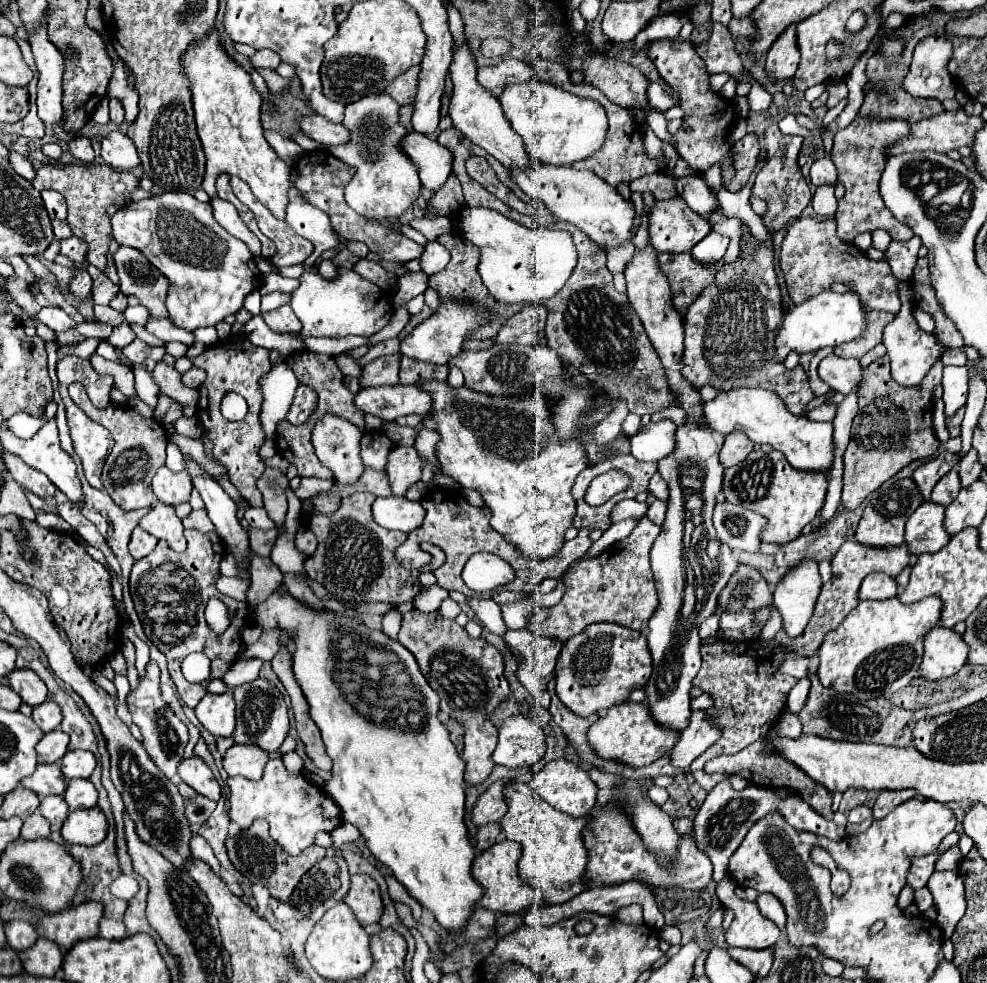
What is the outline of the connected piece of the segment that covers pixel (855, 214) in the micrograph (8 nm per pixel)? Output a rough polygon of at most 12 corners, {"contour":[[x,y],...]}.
{"contour":[[856,116],[834,136],[832,162],[846,194],[834,216],[840,240],[886,230],[914,236],[878,188],[886,150],[904,120]]}

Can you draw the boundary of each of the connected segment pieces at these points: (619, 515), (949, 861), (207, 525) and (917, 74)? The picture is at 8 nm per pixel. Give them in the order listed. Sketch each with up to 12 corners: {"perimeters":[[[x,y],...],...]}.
{"perimeters":[[[622,500],[610,514],[612,522],[640,520],[648,504]],[[958,846],[948,848],[936,860],[936,870],[956,870],[962,860]],[[206,508],[192,510],[182,520],[184,528],[214,530]],[[918,42],[902,88],[912,96],[954,98],[948,72],[952,44]]]}

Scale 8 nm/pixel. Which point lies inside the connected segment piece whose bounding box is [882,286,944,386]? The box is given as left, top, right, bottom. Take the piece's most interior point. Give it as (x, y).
(913, 352)

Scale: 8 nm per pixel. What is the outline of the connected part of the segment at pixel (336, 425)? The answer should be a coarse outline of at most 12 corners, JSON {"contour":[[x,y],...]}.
{"contour":[[324,414],[312,430],[320,462],[342,484],[364,472],[362,430]]}

